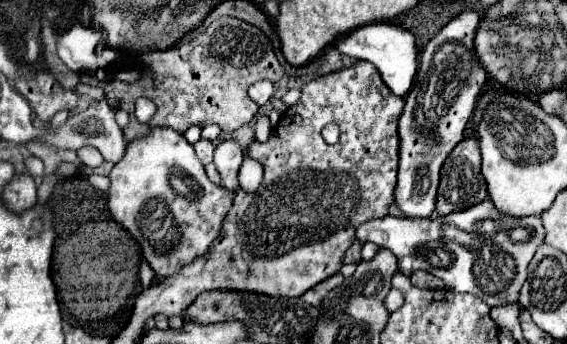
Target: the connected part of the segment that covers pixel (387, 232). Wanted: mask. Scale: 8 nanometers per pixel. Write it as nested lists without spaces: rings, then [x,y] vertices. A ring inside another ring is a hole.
[[[491,199],[481,201],[479,205],[467,209],[467,211],[459,211],[459,213],[449,213],[447,217],[437,217],[437,219],[425,219],[425,221],[409,221],[405,217],[381,217],[381,219],[371,219],[363,225],[359,225],[355,229],[355,239],[359,241],[371,241],[379,247],[389,249],[397,259],[399,259],[399,267],[403,269],[401,273],[411,275],[413,271],[421,269],[421,271],[429,271],[435,273],[439,279],[443,279],[445,287],[455,291],[455,293],[471,293],[479,299],[483,299],[487,305],[507,305],[507,303],[515,303],[521,291],[523,281],[527,279],[527,267],[531,263],[531,259],[537,253],[537,247],[545,243],[545,227],[541,225],[541,217],[523,217],[523,219],[515,219],[515,217],[503,217],[503,213],[497,213],[495,205]],[[515,227],[527,227],[533,231],[533,237],[525,243],[513,243],[509,239],[509,231]],[[451,231],[463,231],[467,233],[467,243],[461,243],[453,237]],[[473,239],[479,239],[479,245],[473,245]]]

